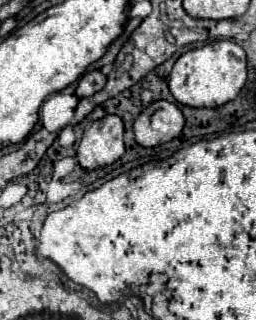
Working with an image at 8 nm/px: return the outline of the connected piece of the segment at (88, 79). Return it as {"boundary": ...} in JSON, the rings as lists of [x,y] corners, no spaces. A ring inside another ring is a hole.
{"boundary":[[[99,69],[89,71],[89,73],[85,73],[85,75],[79,79],[75,95],[77,95],[79,99],[89,97],[89,95],[95,95],[97,91],[101,91],[101,89],[105,87],[105,83],[107,83],[107,77],[105,77]]]}

